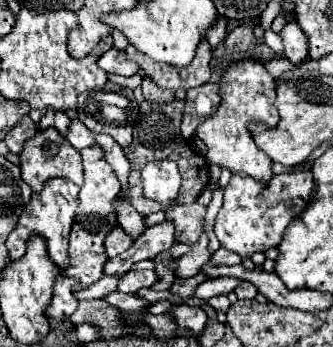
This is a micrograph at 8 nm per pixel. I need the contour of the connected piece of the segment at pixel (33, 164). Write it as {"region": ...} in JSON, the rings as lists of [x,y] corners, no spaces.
{"region":[[[43,129],[43,131],[37,131],[35,137],[31,137],[25,147],[23,147],[23,153],[19,155],[21,163],[21,177],[23,181],[33,189],[33,191],[39,191],[43,189],[43,185],[53,179],[53,177],[63,177],[63,179],[69,179],[73,181],[75,185],[83,185],[83,167],[81,167],[81,153],[55,129]]]}

